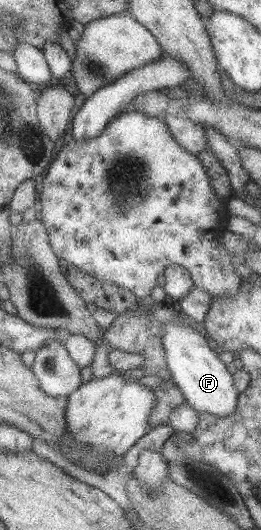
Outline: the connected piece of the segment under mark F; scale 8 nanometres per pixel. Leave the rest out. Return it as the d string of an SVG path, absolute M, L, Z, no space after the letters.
M185 322L162 323L162 348L166 354L166 368L172 376L176 388L184 402L197 414L206 412L216 418L223 418L234 411L238 392L234 388L233 375L226 371L226 367L218 355L190 325Z

